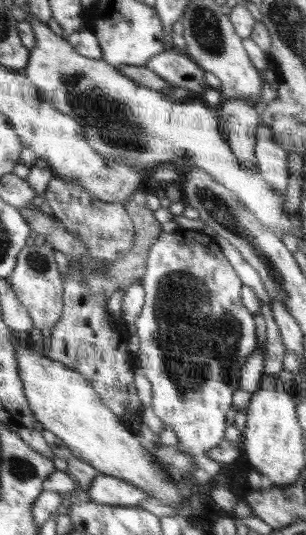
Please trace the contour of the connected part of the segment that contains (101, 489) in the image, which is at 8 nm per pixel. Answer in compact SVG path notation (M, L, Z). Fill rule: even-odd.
M100 473L96 476L96 479L92 481L90 488L88 489L88 494L90 500L95 503L119 507L140 507L142 502L149 501L149 496L144 489L131 485L125 480L114 478L114 476L106 476Z

